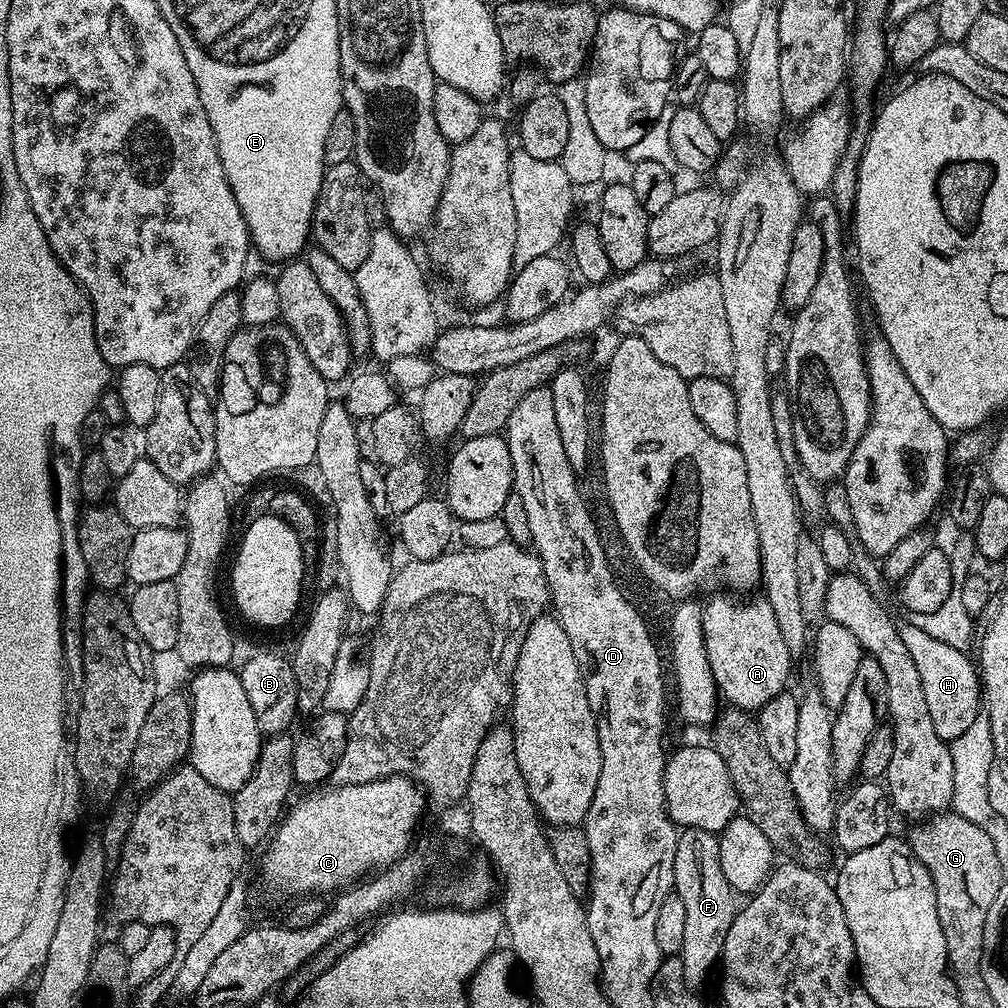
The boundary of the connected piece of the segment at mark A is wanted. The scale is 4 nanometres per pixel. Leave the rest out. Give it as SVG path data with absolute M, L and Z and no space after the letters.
M716 596L702 608L702 634L706 642L706 658L710 658L710 670L714 674L719 695L724 696L729 705L740 708L749 714L759 713L770 698L789 687L788 675L792 672L794 658L786 646L786 638L782 638L782 630L778 630L778 618L774 618L774 610L770 602L763 598L748 600L739 604L728 596Z

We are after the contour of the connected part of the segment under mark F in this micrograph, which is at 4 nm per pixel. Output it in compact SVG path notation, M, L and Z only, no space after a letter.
M685 828L677 835L674 850L674 894L682 898L682 906L686 906L686 931L682 934L682 946L678 953L684 963L684 980L689 988L699 989L699 984L712 972L712 967L721 963L724 955L726 934L734 922L738 911L737 893L726 880L719 861L719 839L711 832L702 832L698 828Z

